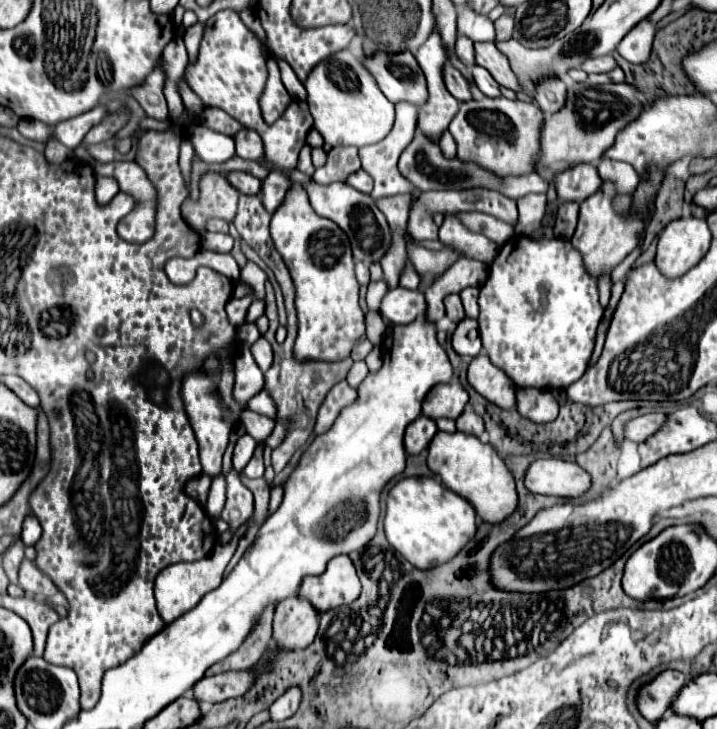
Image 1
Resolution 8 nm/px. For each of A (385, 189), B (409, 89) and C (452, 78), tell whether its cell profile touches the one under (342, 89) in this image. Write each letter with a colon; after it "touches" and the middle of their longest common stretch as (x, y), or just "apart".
A: touches (386, 134)
B: touches (375, 80)
C: apart

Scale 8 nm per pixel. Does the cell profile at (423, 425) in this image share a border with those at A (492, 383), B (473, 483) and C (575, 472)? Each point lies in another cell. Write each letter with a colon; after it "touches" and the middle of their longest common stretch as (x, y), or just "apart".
A: apart
B: touches (430, 442)
C: apart

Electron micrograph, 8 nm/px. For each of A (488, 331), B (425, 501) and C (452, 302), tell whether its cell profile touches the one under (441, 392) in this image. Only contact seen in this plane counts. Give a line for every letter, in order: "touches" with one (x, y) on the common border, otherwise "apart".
A: apart
B: apart
C: apart

